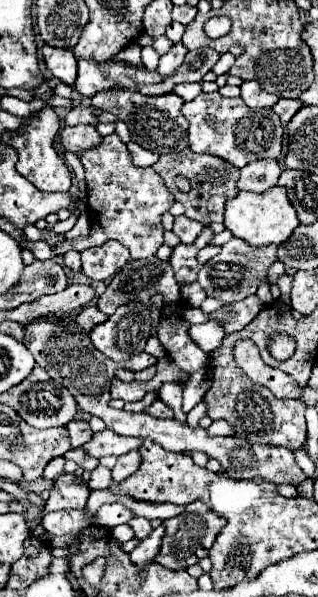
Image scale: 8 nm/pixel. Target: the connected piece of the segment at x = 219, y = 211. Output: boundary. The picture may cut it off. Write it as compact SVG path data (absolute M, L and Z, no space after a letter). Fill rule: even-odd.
M185 148L183 152L177 152L177 154L163 154L159 158L159 162L153 166L153 170L159 176L165 178L167 188L175 194L177 202L181 202L185 206L185 216L191 218L191 220L199 220L205 226L211 224L211 222L223 222L225 202L239 194L239 188L237 188L239 168L235 168L233 164L225 162L219 156L195 154L195 152L191 152L191 148ZM177 176L185 176L191 182L191 190L189 192L181 192L175 186L175 178Z

